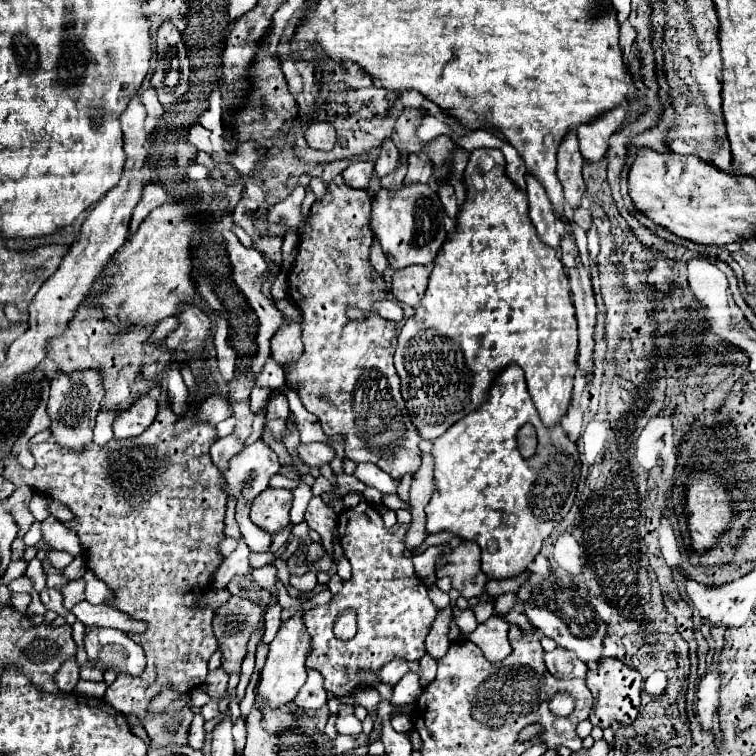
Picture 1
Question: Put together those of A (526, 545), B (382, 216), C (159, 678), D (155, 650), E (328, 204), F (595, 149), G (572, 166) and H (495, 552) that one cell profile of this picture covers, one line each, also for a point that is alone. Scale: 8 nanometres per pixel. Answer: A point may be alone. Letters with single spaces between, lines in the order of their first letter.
A H
B
C D
E
F
G

